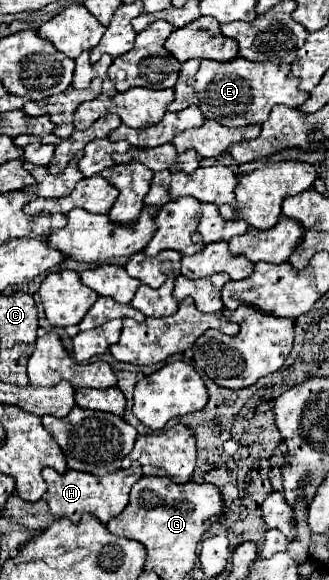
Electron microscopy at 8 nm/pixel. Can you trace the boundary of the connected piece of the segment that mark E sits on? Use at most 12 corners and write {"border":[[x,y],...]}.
{"border":[[204,59],[190,83],[206,119],[262,125],[298,107],[286,63]]}

